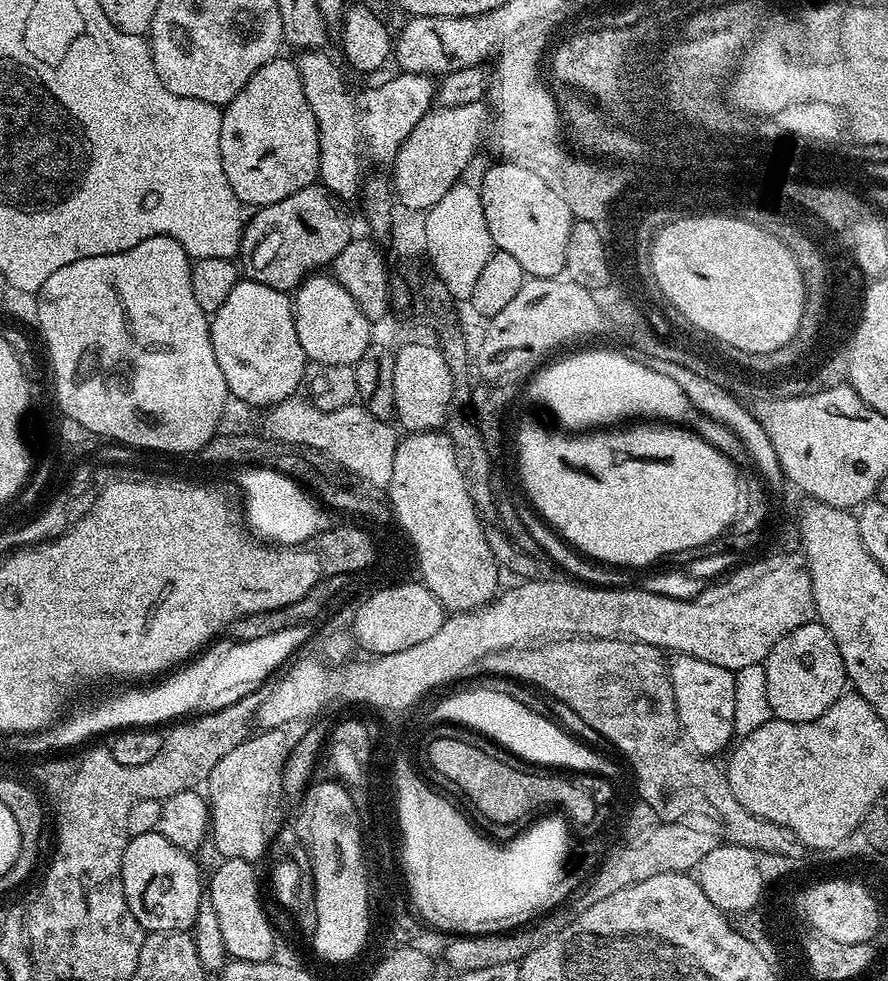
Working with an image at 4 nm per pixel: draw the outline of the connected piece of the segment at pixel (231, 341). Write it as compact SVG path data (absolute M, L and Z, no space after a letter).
M247 278L237 279L234 290L222 306L211 317L212 345L214 358L218 358L218 370L222 370L222 378L226 378L226 386L233 397L236 396L244 404L252 408L267 410L274 404L291 400L301 391L304 383L306 357L302 350L302 342L298 342L296 329L296 313L289 293L279 292L262 282L254 282Z

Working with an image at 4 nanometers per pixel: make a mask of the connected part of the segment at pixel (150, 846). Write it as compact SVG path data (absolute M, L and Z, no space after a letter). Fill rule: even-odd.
M158 831L129 839L122 858L122 886L126 902L149 932L186 932L195 926L199 900L206 896L206 884L193 853L183 852Z

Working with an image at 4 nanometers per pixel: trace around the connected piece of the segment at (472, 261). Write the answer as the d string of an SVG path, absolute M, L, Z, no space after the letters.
M459 182L426 213L425 253L427 259L432 259L431 271L436 272L438 278L445 282L457 302L471 301L478 273L485 268L486 262L490 262L494 251L490 230L484 227L479 191Z

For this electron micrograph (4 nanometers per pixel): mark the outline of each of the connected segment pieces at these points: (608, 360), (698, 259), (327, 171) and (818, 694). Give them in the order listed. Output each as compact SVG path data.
M582 350L553 362L532 376L528 396L534 403L545 405L561 429L584 432L633 420L653 420L687 428L730 461L745 455L743 443L730 427L698 410L673 379L629 360L623 351Z
M684 214L655 234L651 248L651 275L663 299L696 327L697 333L740 348L776 348L788 340L800 310L800 278L788 253L762 232L749 228L737 216Z
M304 50L295 57L306 102L310 102L314 122L318 122L318 180L333 197L355 197L365 175L364 159L369 156L372 160L394 160L418 122L433 110L436 84L431 75L401 71L377 88L351 92L335 62L326 53L324 50Z
M818 622L803 624L787 632L774 646L774 650L770 650L763 666L766 674L766 698L769 699L773 717L778 720L795 724L810 722L824 713L846 691L842 654L838 654L834 638L830 638L830 634Z

